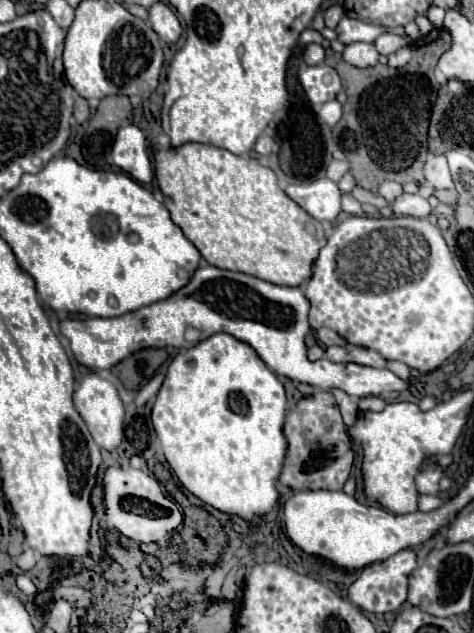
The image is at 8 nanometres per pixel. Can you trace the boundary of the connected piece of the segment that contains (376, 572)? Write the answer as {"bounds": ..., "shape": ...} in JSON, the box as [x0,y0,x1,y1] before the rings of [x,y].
{"bounds":[349,549,417,613],"shape":[[[405,549],[399,551],[397,555],[381,561],[381,563],[373,563],[369,567],[365,567],[359,573],[359,579],[349,587],[349,599],[353,605],[357,605],[359,609],[371,611],[371,613],[387,613],[387,611],[399,611],[405,597],[407,597],[407,577],[411,575],[411,571],[417,567],[417,557],[413,549]]]}

